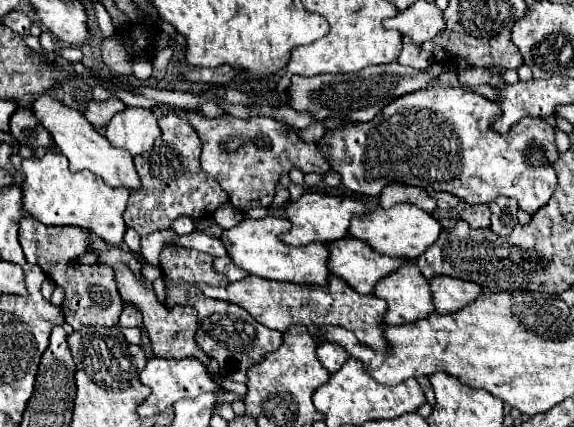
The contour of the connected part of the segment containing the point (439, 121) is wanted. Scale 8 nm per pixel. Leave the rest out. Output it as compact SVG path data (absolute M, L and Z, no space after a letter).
M432 86L424 90L416 90L416 94L404 94L396 98L396 102L390 102L380 110L372 122L358 122L354 124L354 148L348 148L344 142L344 128L334 128L324 134L324 138L318 142L320 152L324 158L328 158L328 164L334 172L342 176L342 184L358 194L368 196L380 196L382 188L400 182L408 186L420 186L420 188L432 188L434 192L450 192L468 204L490 204L498 196L514 198L520 206L520 210L534 214L538 212L552 196L556 188L556 170L552 166L546 168L530 168L524 162L524 150L530 144L538 144L544 148L544 154L550 162L556 162L558 148L556 148L556 132L554 128L542 120L542 118L522 118L516 126L508 130L508 134L498 134L490 130L492 120L500 114L500 108L496 102L464 88L442 88Z

